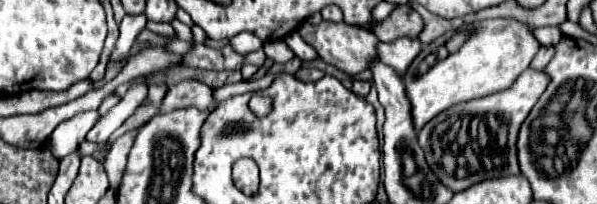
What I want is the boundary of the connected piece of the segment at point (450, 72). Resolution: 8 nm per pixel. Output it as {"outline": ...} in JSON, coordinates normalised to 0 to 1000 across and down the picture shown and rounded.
{"outline":[[[816,93],[782,123],[782,152],[786,181],[769,250],[749,270],[745,289],[732,279],[735,230],[742,230],[759,181],[759,162],[745,162],[732,201],[709,221],[705,260],[695,279],[695,309],[688,309],[688,328],[678,348],[675,417],[688,505],[688,564],[695,583],[698,642],[705,642],[712,603],[755,515],[849,436],[886,328],[893,270],[906,230],[889,172],[886,132],[863,93]]]}

